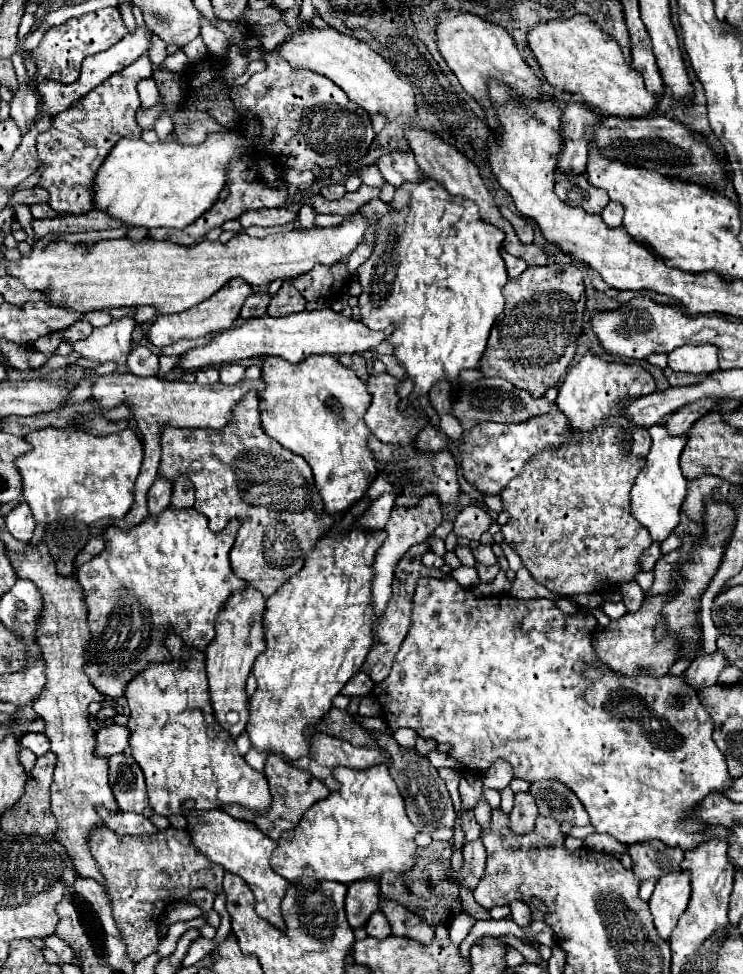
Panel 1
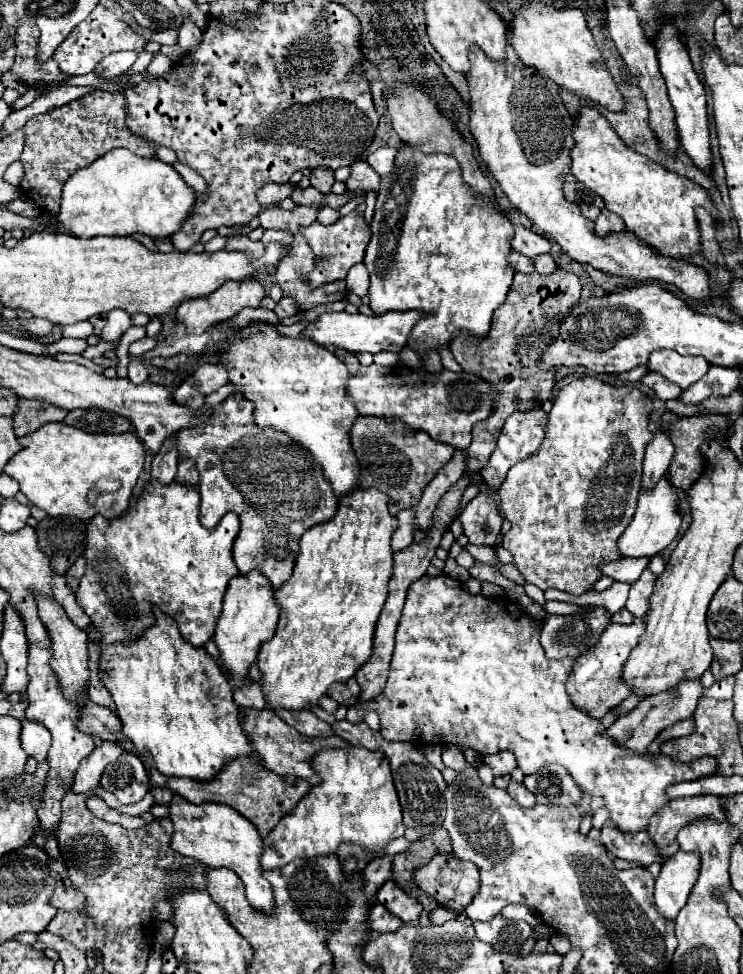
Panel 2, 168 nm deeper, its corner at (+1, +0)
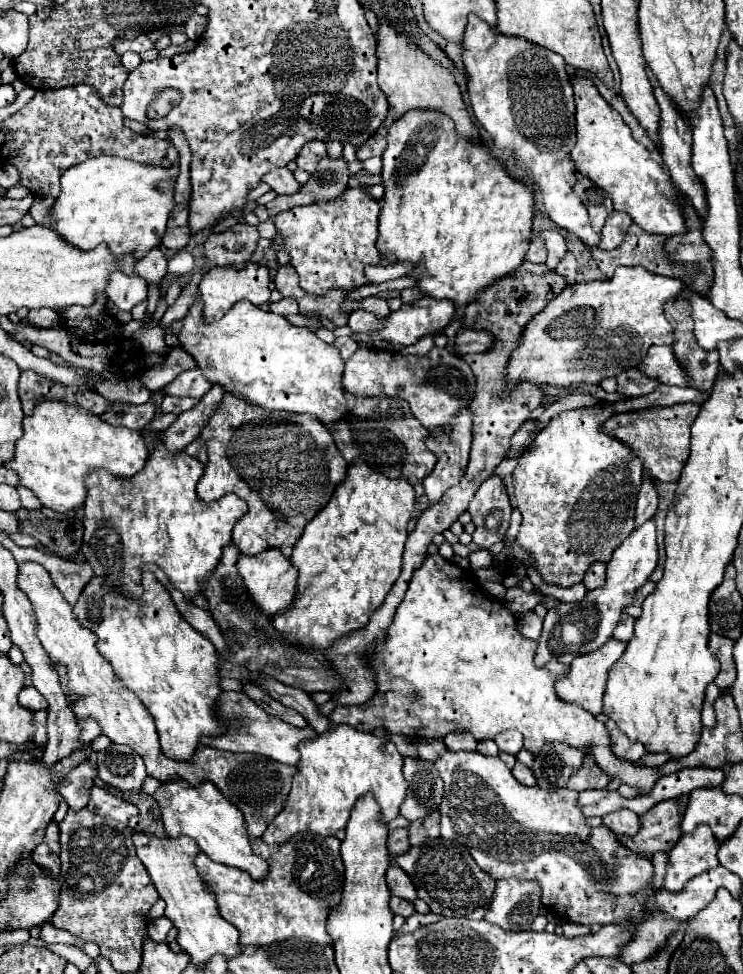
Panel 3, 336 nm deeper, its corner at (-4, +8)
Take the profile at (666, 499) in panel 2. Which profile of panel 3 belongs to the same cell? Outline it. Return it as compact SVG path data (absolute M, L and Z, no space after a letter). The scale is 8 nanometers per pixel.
M649 519L637 527L619 549L615 549L613 559L607 563L605 585L589 591L579 603L561 603L555 609L547 611L543 621L543 631L537 641L535 665L543 667L549 661L559 661L569 665L575 657L599 649L613 635L615 623L627 605L633 603L635 591L647 581L651 571L657 567L657 543L655 543L655 519Z

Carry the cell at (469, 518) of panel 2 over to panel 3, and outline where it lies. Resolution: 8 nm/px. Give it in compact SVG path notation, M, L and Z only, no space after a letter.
M497 475L489 477L479 487L467 511L471 513L477 527L473 533L473 543L483 549L489 549L493 543L499 543L509 527L513 511L503 479Z

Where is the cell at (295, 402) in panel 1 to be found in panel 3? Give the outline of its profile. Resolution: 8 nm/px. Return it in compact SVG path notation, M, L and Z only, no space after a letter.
M197 299L183 317L183 327L177 339L213 385L221 385L225 391L237 395L239 399L245 399L269 411L279 409L291 413L311 413L325 427L331 427L331 423L335 425L335 419L341 419L341 415L345 413L345 391L341 385L343 359L339 351L333 345L323 343L313 331L295 327L285 317L263 311L251 301L235 303L227 311L227 315L215 323L203 323L203 303L199 303Z

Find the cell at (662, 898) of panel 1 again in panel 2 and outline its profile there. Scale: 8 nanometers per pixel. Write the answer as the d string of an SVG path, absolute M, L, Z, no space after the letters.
M678 851L662 865L662 871L656 879L656 911L664 919L674 919L678 911L686 905L688 893L698 879L700 857L698 853Z

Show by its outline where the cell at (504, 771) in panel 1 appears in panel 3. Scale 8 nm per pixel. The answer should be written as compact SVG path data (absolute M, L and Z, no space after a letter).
M503 733L503 735L497 735L495 737L495 743L501 751L507 751L511 755L517 755L523 747L523 735L519 733Z

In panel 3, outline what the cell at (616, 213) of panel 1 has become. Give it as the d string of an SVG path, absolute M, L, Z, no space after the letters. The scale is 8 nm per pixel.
M613 211L609 217L607 217L607 223L601 231L601 239L597 243L599 249L603 251L611 251L615 247L621 245L621 241L625 239L625 233L631 225L631 217L627 213L621 213L621 211Z

